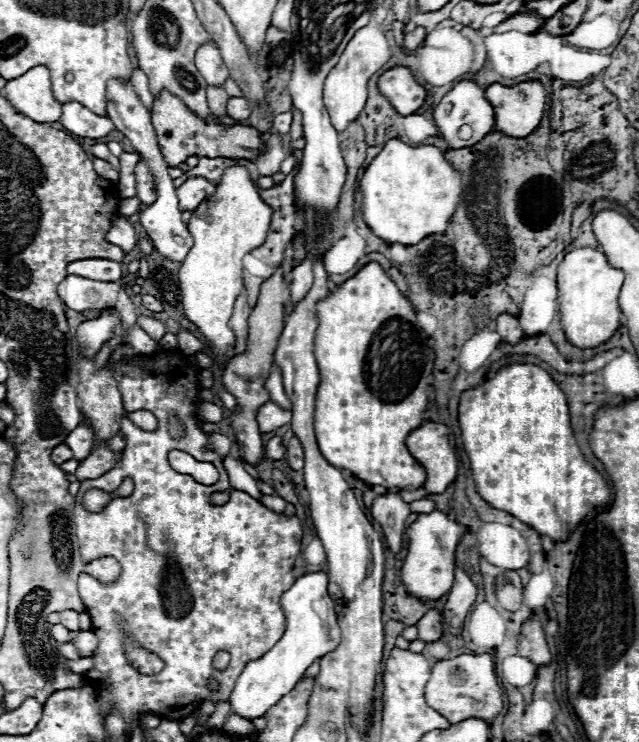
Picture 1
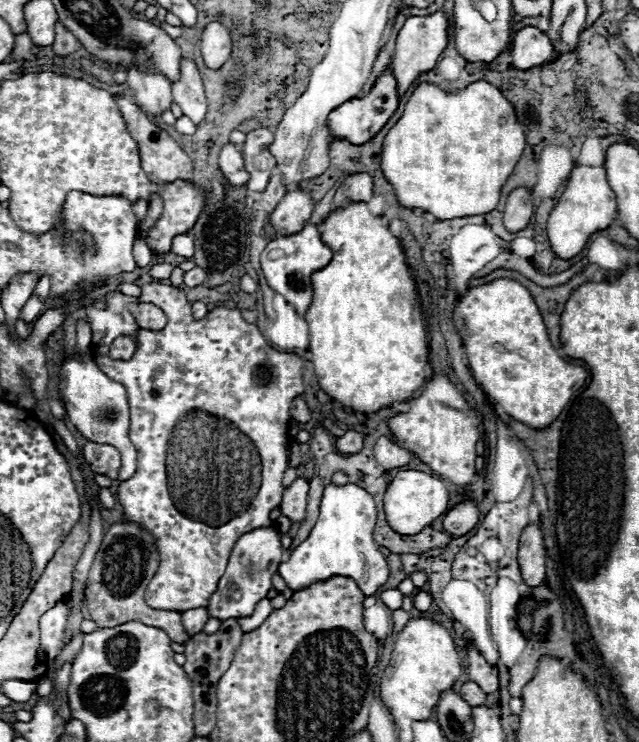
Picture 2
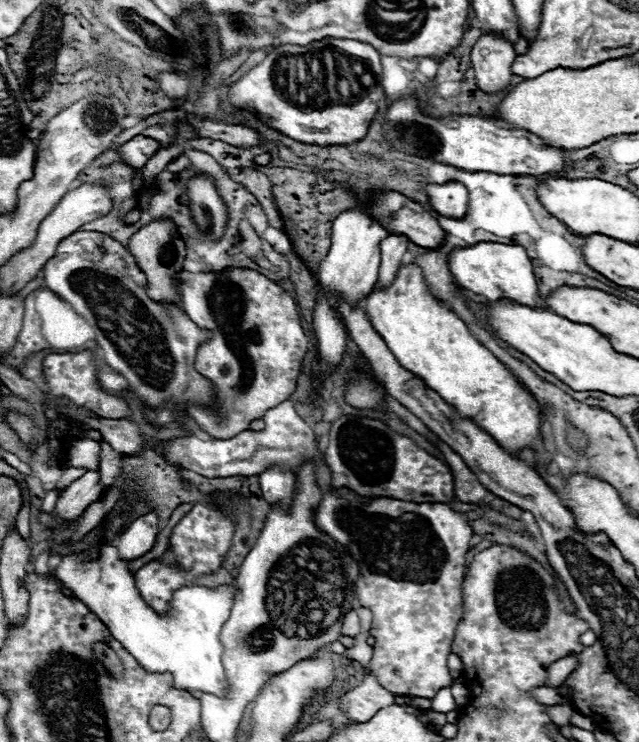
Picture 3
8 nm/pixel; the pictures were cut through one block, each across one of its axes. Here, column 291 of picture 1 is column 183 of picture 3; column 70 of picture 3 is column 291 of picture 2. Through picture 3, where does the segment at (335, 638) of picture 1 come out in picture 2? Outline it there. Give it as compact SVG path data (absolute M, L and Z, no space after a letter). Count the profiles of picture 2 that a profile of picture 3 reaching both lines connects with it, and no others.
M328 484L320 502L316 526L312 528L310 536L296 546L290 560L278 568L286 586L292 592L298 592L332 576L346 576L352 578L366 596L376 594L378 588L388 580L388 564L372 538L376 516L376 504L364 488L356 484Z

